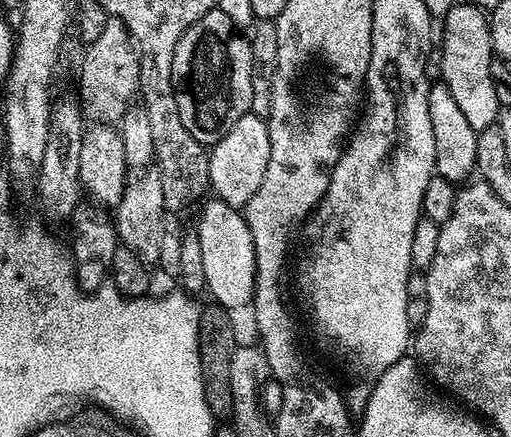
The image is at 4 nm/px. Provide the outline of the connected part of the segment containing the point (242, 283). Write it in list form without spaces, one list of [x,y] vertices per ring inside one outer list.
[[[218,198],[212,200],[203,210],[196,232],[201,238],[201,256],[204,259],[206,287],[211,290],[211,298],[228,310],[246,307],[255,294],[256,250],[253,249],[253,238],[249,232],[246,217],[238,210]]]

